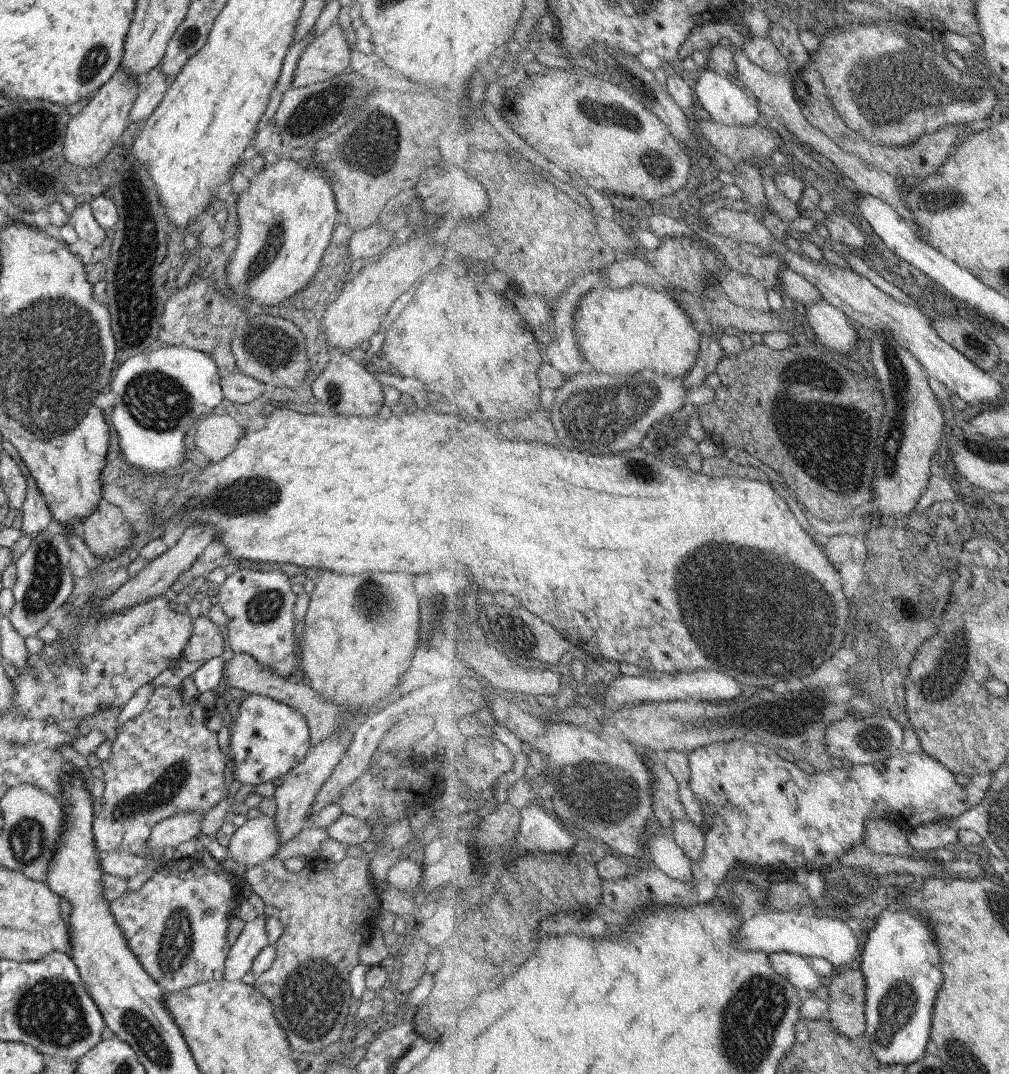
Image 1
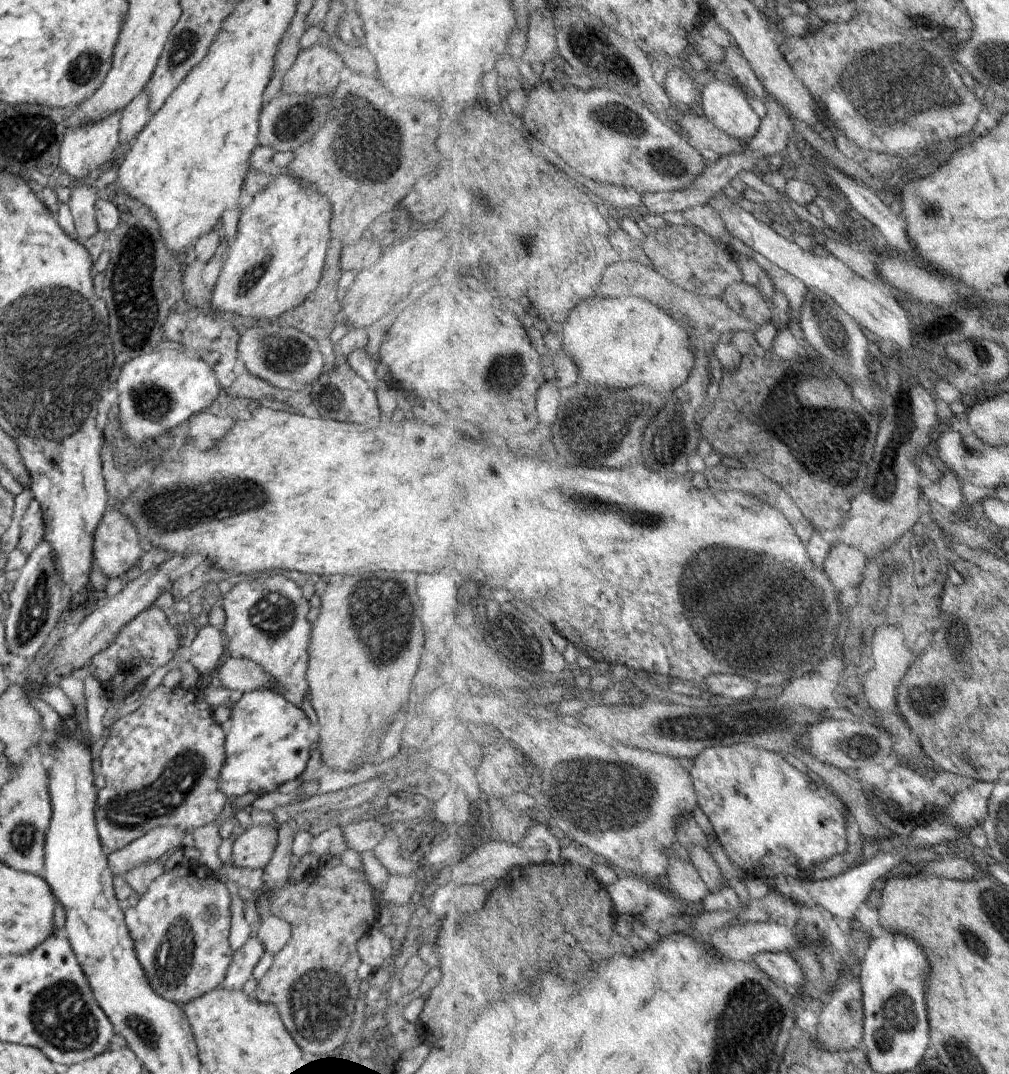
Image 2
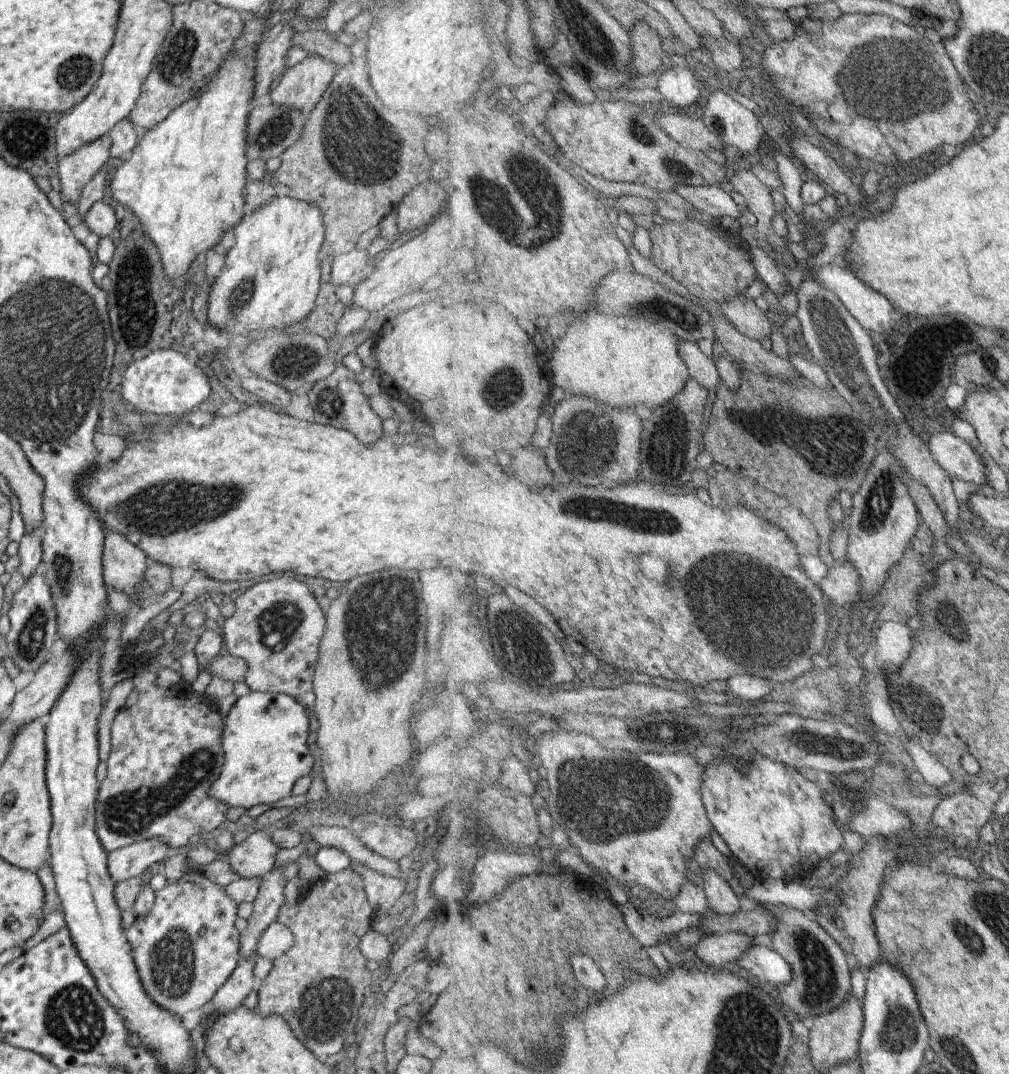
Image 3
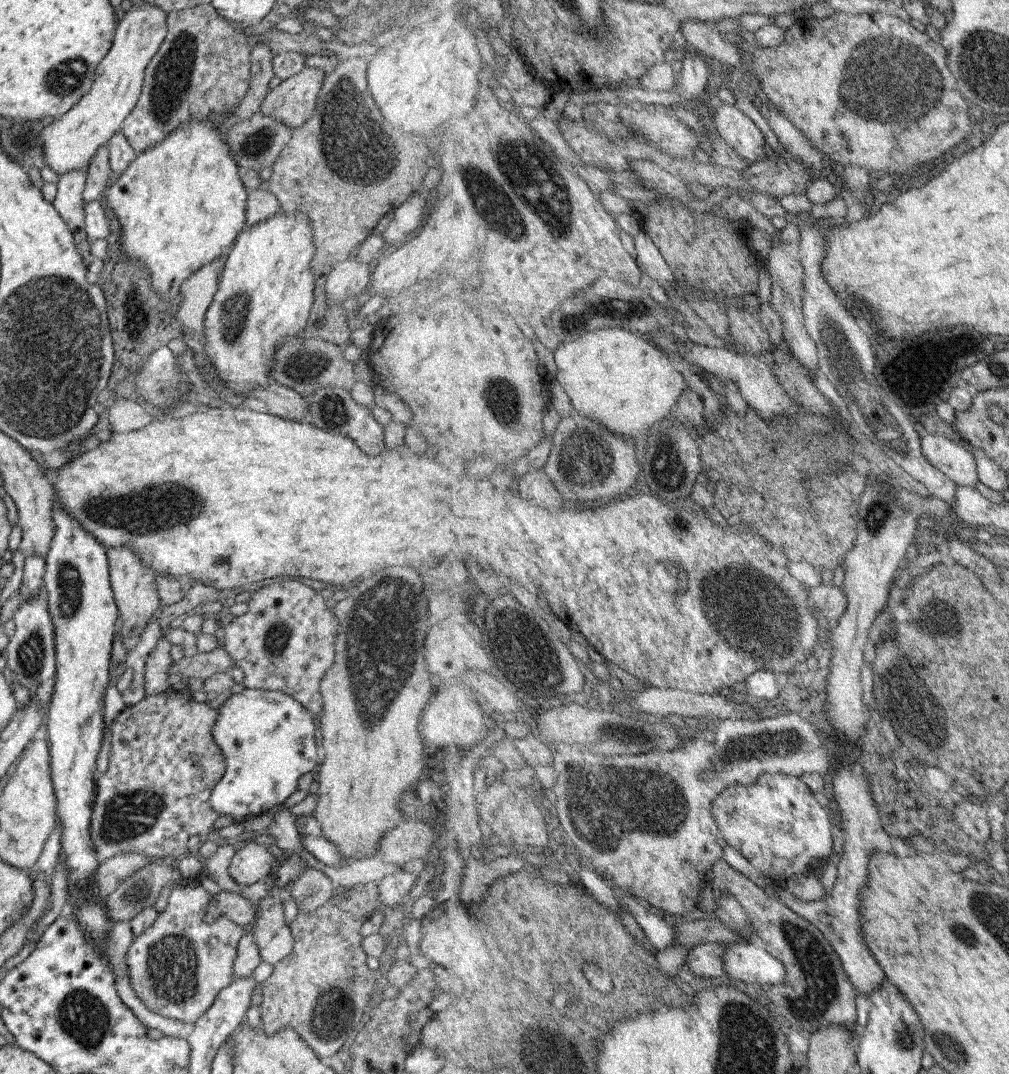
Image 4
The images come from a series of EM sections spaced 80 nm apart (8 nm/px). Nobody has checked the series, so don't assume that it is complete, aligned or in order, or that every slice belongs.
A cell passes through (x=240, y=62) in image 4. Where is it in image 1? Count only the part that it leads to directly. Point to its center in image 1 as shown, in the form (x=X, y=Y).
(x=206, y=5)

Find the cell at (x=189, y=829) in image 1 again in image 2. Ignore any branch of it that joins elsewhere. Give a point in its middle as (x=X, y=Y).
(x=155, y=846)

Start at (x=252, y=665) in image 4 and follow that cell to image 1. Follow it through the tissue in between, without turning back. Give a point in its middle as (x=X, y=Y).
(x=261, y=620)

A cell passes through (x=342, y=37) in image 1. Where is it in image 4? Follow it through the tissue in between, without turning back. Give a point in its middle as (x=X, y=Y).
(x=293, y=101)

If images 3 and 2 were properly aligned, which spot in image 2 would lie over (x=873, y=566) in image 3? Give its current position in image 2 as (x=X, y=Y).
(x=873, y=566)

